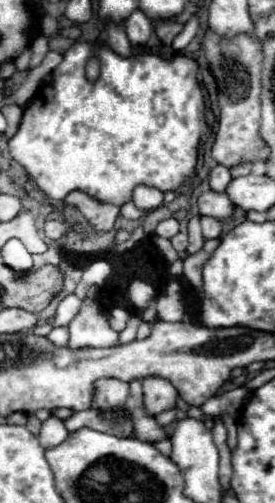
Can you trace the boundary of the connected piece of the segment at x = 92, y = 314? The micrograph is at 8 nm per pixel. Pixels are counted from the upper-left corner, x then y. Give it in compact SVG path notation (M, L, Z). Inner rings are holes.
M96 287L90 289L88 297L82 301L80 313L72 319L68 329L70 329L68 341L70 349L118 345L118 333L108 325L106 315L98 307Z

